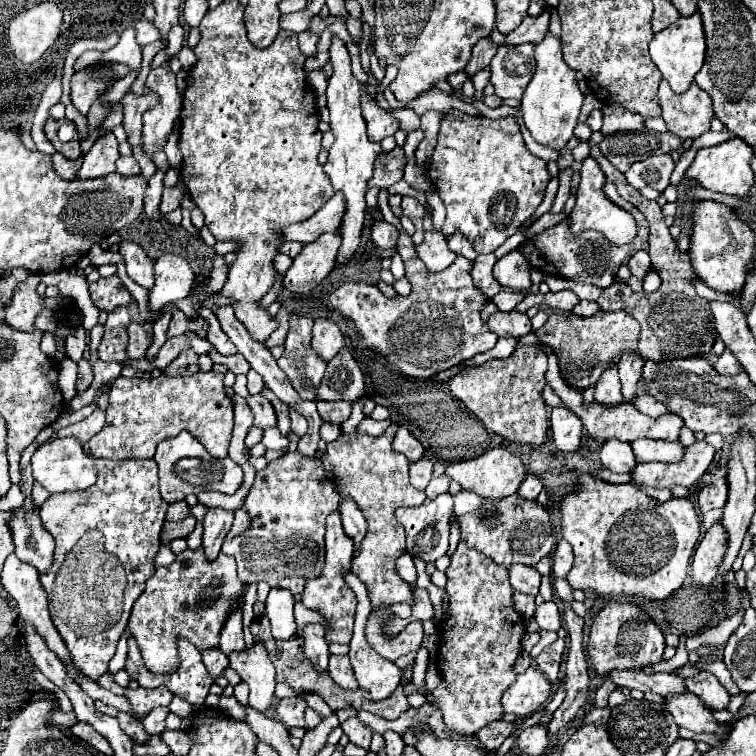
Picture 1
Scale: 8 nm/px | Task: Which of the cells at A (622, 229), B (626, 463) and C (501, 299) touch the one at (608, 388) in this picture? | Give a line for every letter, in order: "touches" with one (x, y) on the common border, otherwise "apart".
A: apart
B: apart
C: apart

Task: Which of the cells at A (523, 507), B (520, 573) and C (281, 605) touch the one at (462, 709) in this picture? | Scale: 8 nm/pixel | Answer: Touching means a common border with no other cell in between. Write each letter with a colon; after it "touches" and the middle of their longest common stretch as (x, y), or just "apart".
A: touches (484, 554)
B: touches (509, 581)
C: apart

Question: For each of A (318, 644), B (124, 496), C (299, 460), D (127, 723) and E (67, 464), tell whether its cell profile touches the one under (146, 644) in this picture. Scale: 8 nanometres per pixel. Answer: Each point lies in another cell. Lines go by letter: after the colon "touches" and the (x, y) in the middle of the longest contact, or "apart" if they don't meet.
A: apart
B: touches (139, 596)
C: touches (236, 567)
D: apart
E: apart

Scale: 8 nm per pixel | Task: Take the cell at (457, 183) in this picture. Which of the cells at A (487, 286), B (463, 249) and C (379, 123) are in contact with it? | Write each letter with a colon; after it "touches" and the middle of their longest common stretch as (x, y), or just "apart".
A: touches (486, 253)
B: touches (467, 240)
C: apart

